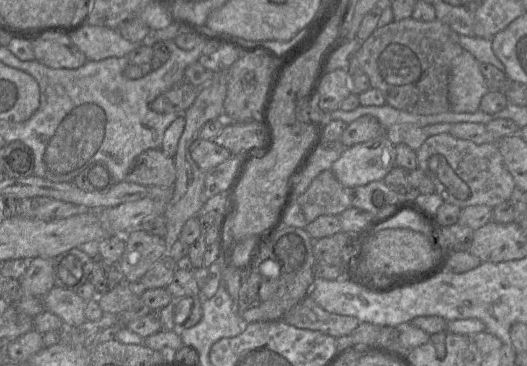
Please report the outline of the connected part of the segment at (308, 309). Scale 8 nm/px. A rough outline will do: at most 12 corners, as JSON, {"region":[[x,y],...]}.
{"region":[[309,294],[281,320],[334,338],[350,335],[356,317],[324,310]]}

